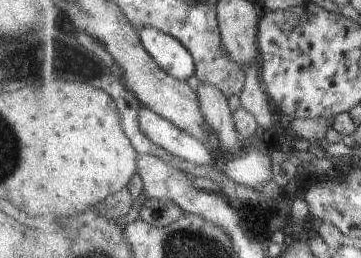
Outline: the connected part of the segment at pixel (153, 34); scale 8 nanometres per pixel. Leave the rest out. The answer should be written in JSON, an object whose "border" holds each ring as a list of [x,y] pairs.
{"border":[[[152,25],[142,27],[138,32],[151,57],[171,77],[186,81],[196,75],[194,54],[179,38]]]}

